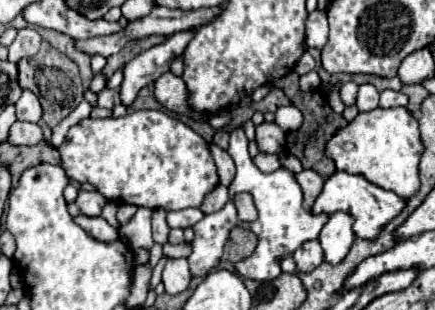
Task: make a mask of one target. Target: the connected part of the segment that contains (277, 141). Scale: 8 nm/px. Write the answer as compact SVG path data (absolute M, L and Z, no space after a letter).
M260 123L256 127L256 143L262 153L280 153L284 149L286 133L276 123Z

